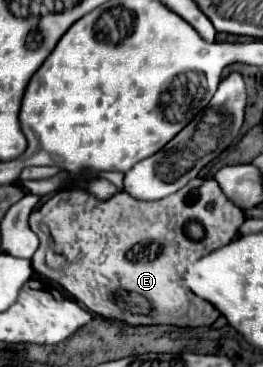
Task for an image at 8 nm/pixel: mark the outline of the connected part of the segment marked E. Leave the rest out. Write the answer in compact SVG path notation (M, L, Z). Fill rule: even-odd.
M195 178L183 190L159 200L159 202L139 202L131 198L127 192L117 192L113 198L99 200L91 196L85 188L69 188L59 190L53 198L49 198L41 208L31 212L29 224L35 234L39 234L39 222L45 222L55 240L55 248L63 254L69 264L63 270L49 270L43 258L43 242L39 250L31 258L31 266L37 274L61 284L61 288L73 296L79 304L83 304L89 312L99 314L103 318L121 320L125 324L139 324L139 316L155 316L155 320L167 320L167 316L175 316L175 326L211 326L219 312L211 304L203 304L197 300L191 290L183 282L185 258L201 258L237 238L241 224L245 222L245 214L233 202L225 198L219 184L209 178ZM213 202L215 208L207 210L205 206ZM191 224L199 224L203 228L203 236L193 238L189 232Z

